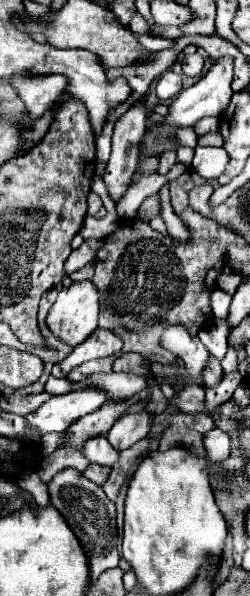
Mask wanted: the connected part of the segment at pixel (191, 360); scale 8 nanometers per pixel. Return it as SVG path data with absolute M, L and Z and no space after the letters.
M169 326L161 336L161 344L163 348L175 352L183 360L187 378L191 382L199 384L203 380L203 372L207 370L211 354L197 336L189 336L183 326Z

